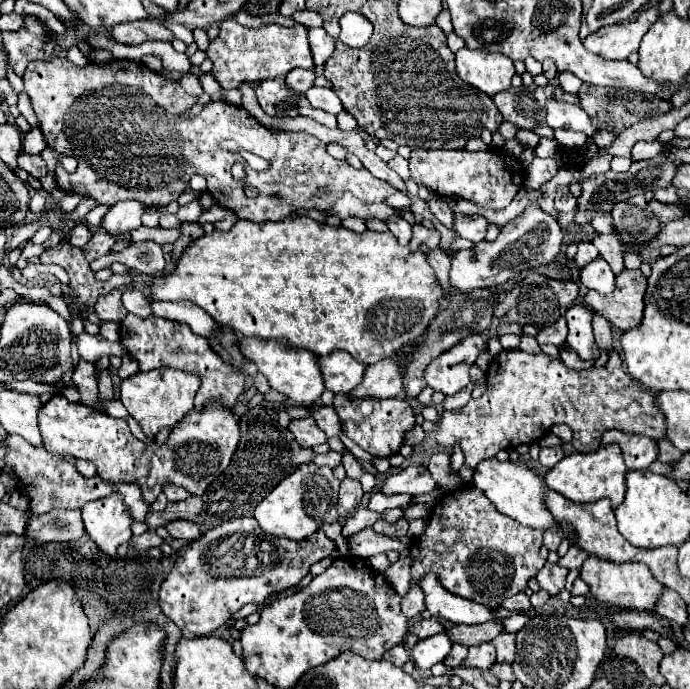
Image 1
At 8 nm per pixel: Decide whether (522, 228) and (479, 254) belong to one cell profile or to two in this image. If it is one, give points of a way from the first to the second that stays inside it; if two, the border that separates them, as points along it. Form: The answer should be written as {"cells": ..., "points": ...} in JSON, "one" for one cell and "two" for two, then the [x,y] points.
{"cells":"one","points":[[501,244]]}

